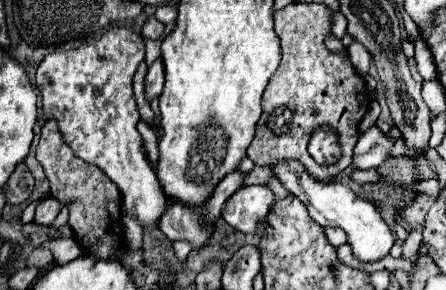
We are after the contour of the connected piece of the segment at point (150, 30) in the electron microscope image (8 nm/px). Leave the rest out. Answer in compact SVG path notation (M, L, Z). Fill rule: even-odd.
M148 16L146 22L144 22L144 26L142 26L142 32L140 32L140 34L142 34L144 38L156 40L156 38L162 36L162 32L164 32L164 24L158 22L154 16Z

